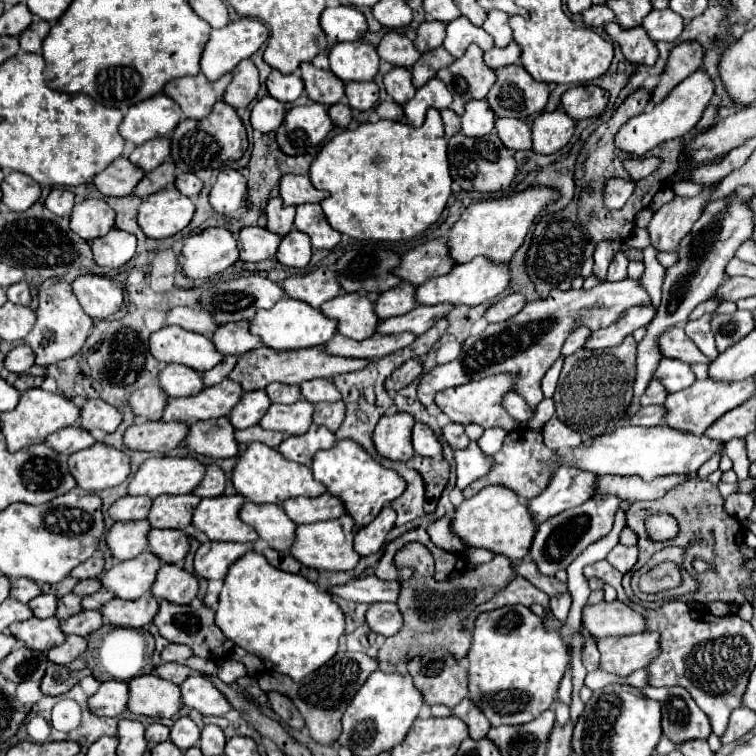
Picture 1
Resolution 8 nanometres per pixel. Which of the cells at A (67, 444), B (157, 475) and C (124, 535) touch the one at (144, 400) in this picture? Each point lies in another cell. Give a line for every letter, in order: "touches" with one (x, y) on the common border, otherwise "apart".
A: apart
B: apart
C: apart

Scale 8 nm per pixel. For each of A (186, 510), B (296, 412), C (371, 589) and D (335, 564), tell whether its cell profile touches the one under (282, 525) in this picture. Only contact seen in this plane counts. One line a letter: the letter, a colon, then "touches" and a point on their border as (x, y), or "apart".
A: apart
B: apart
C: apart
D: touches (294, 538)

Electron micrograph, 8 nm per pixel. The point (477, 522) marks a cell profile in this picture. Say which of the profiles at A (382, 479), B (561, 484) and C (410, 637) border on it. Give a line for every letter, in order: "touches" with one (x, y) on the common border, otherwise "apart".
A: apart
B: touches (531, 515)
C: touches (504, 556)

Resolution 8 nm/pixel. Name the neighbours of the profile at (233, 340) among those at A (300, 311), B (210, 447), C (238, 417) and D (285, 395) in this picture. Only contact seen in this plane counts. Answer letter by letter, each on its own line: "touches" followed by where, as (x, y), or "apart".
A: touches (254, 334)
B: apart
C: apart
D: apart

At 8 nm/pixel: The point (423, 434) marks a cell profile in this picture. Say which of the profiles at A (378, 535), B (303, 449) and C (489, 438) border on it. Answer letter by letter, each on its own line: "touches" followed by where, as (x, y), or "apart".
A: apart
B: apart
C: apart

